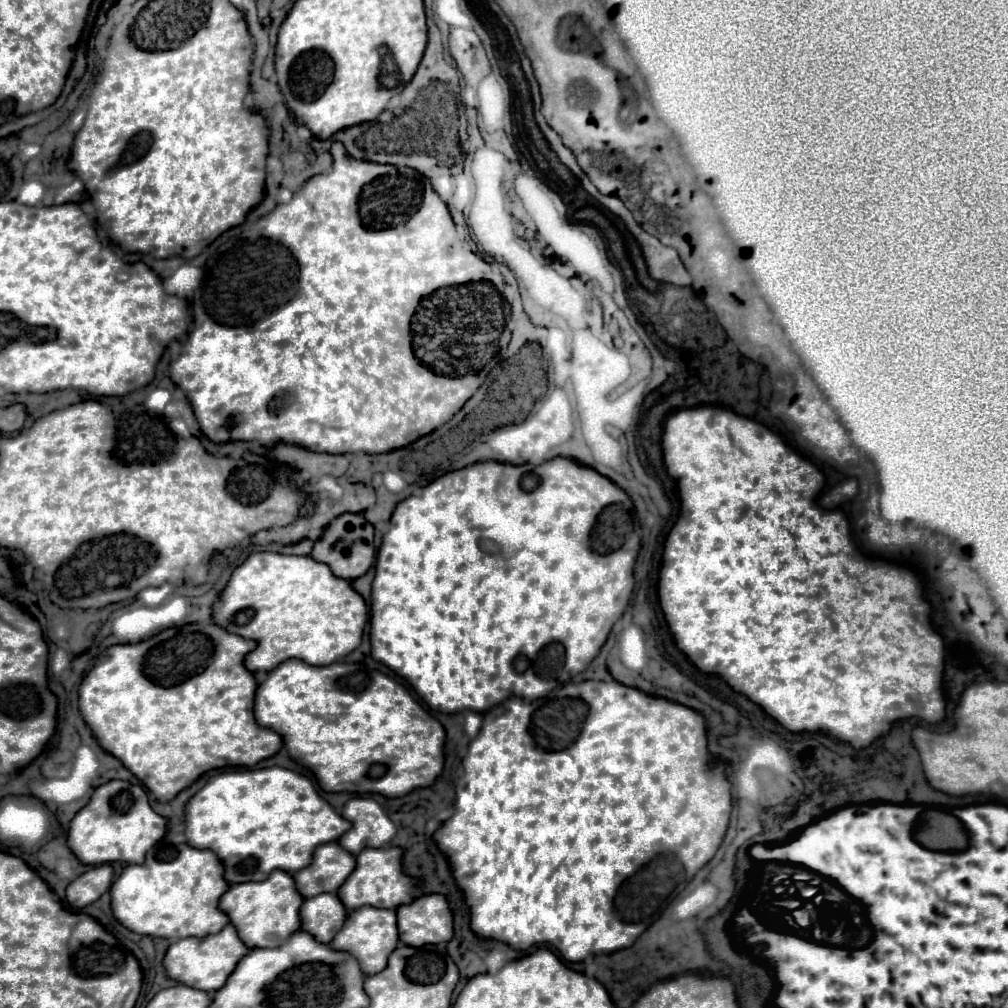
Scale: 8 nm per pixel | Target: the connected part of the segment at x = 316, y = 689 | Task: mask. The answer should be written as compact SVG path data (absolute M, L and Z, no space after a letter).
M290 659L290 661L284 661L280 667L276 667L274 671L268 673L268 679L262 681L258 685L258 691L256 691L256 707L254 707L254 713L256 713L256 721L262 725L262 727L268 727L268 729L274 729L276 733L282 735L284 739L284 747L288 749L288 753L300 761L302 765L306 765L308 769L312 769L312 773L316 775L318 783L320 783L320 789L322 791L328 791L328 793L342 793L342 791L348 791L348 793L380 793L380 795L386 795L386 797L402 797L402 795L408 795L410 791L414 789L422 789L422 787L430 787L436 783L436 779L442 775L444 771L444 741L446 741L446 731L442 727L442 723L438 719L434 719L412 695L410 691L398 683L396 679L384 675L382 671L372 671L372 669L366 669L364 665L352 665L352 663L332 663L332 665L326 665L326 667L312 667L312 665L306 665L304 661L300 659Z

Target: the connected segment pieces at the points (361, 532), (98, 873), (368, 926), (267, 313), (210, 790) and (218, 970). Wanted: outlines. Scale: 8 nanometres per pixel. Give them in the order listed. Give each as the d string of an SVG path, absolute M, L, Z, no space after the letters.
M344 513L336 517L322 533L322 537L314 543L312 557L316 561L326 563L336 577L354 581L362 577L374 563L374 527L364 519L362 513Z
M110 865L94 867L94 869L86 871L84 875L76 877L68 885L66 897L74 909L82 909L82 907L98 901L104 893L108 893L112 887L112 881L114 881L114 869Z
M362 907L360 911L352 911L344 923L344 927L338 931L336 939L332 941L332 947L338 951L348 951L360 961L360 967L366 975L376 975L386 969L390 953L400 945L398 935L398 919L396 911L392 909L378 909L378 907Z
M340 145L332 147L332 155L334 167L330 173L310 177L304 189L294 193L288 203L278 205L272 213L248 229L232 229L224 233L208 247L210 257L204 265L204 279L190 303L192 317L202 321L194 323L194 329L190 331L190 337L184 345L184 353L178 357L178 361L172 361L170 377L186 393L202 431L214 443L260 441L262 445L270 447L276 441L286 441L308 447L310 451L386 453L406 447L418 437L424 437L450 421L452 415L458 413L462 405L476 393L476 389L484 383L486 375L496 365L500 349L498 339L504 331L502 291L506 289L506 283L494 265L488 265L480 255L466 249L466 245L458 239L458 231L446 201L426 179L416 181L404 177L388 163L382 165L372 161L358 161L350 157Z
M284 767L220 773L208 779L208 783L186 805L188 845L196 849L214 851L224 861L224 877L228 883L264 881L276 869L296 873L308 867L308 863L312 863L312 855L318 845L338 841L350 827L352 823L348 823L348 819L336 813L334 807L318 795L308 777Z
M226 925L220 933L216 935L208 935L208 937L188 937L188 939L180 939L178 943L170 945L164 965L168 971L168 977L188 985L188 987L196 987L208 993L218 991L220 987L224 987L224 983L228 981L228 975L232 975L232 971L236 969L236 963L240 963L240 959L244 955L248 955L250 947L246 947L246 943L238 937L238 931L234 925Z

